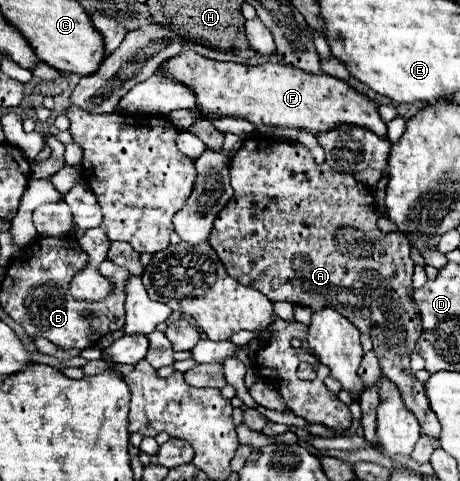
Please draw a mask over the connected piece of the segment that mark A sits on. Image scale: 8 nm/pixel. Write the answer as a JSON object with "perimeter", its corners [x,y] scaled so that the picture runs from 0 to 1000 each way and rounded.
{"perimeter":[[[550,283],[550,287],[537,287],[524,304],[520,316],[511,316],[502,324],[502,345],[498,345],[498,366],[502,366],[502,387],[511,395],[507,412],[493,420],[489,437],[480,437],[480,445],[472,445],[472,462],[463,462],[463,486],[454,486],[454,507],[463,511],[463,520],[472,524],[472,532],[480,536],[480,545],[489,549],[493,565],[520,582],[524,590],[533,595],[546,595],[554,603],[563,603],[567,611],[576,611],[585,624],[620,624],[620,628],[633,628],[633,632],[646,632],[646,636],[667,636],[676,644],[698,644],[707,636],[733,644],[737,653],[746,653],[750,661],[759,661],[776,682],[780,690],[793,690],[807,699],[811,707],[811,732],[820,736],[824,744],[824,761],[833,769],[833,778],[863,798],[863,807],[872,811],[872,823],[876,823],[876,836],[880,844],[907,865],[911,881],[915,881],[915,898],[937,906],[937,919],[941,927],[950,931],[954,927],[954,877],[950,877],[950,865],[941,861],[937,844],[933,844],[933,832],[924,827],[924,802],[920,794],[911,794],[902,786],[902,778],[893,773],[889,765],[889,740],[902,723],[902,711],[907,703],[915,699],[915,661],[911,661],[911,644],[907,644],[907,632],[898,628],[898,590],[893,590],[893,574],[898,574],[898,541],[889,532],[889,499],[880,495],[880,486],[872,482],[846,482],[846,486],[833,486],[820,470],[820,441],[815,441],[815,412],[811,412],[811,399],[798,383],[785,383],[776,378],[763,362],[737,362],[728,358],[715,341],[689,341],[680,320],[650,295],[602,295],[598,287],[580,287],[580,283]]]}

